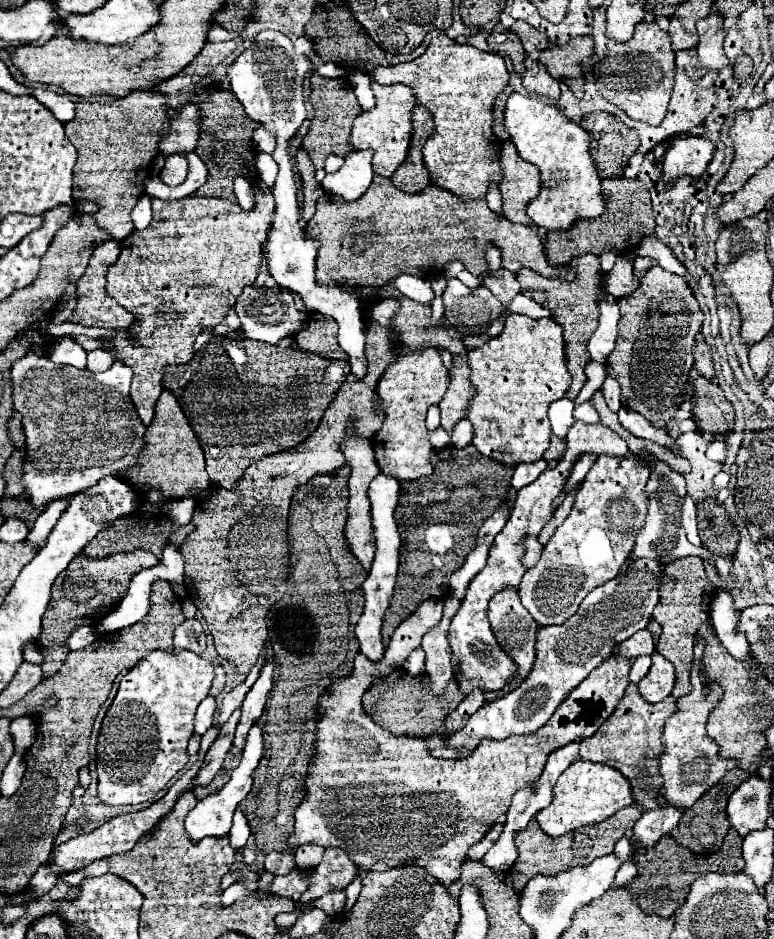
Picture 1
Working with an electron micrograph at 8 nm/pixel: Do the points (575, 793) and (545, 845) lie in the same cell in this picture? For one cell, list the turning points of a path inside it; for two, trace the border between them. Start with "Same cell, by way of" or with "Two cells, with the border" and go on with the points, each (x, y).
Two cells, with the border (535, 817), (541, 830), (544, 830), (549, 836), (559, 837), (577, 828), (598, 824), (623, 808), (634, 805)

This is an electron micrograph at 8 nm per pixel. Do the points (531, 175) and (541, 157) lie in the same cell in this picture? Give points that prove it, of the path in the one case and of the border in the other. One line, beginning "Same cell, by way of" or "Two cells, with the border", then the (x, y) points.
Two cells, with the border (509, 139), (515, 145), (517, 154), (525, 162), (534, 164), (541, 171), (541, 191), (537, 197), (530, 201), (526, 209), (528, 215)

